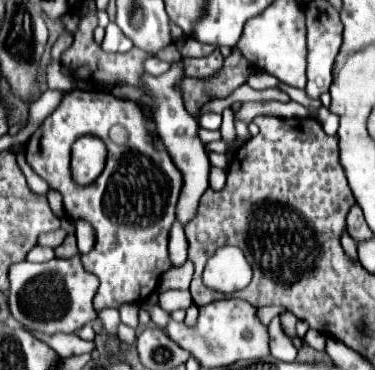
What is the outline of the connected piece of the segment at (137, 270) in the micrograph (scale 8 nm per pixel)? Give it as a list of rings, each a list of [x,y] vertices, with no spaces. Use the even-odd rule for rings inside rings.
[[[72,90],[64,96],[60,106],[40,124],[40,128],[30,136],[30,140],[26,142],[26,158],[34,172],[40,174],[50,184],[50,188],[58,190],[64,196],[64,208],[68,216],[72,216],[72,220],[84,218],[94,226],[96,246],[94,250],[82,256],[82,264],[88,272],[100,278],[96,298],[116,298],[116,308],[130,302],[146,302],[146,298],[156,290],[160,276],[168,268],[172,268],[168,260],[168,234],[172,224],[176,222],[176,202],[182,190],[182,174],[174,166],[162,140],[158,138],[156,122],[150,116],[150,110],[134,100],[116,98],[110,92]],[[74,136],[98,136],[108,148],[106,168],[90,186],[76,186],[70,176],[68,146],[74,144]]]

